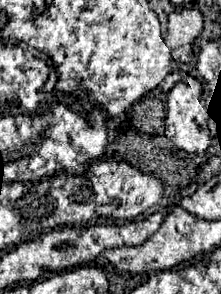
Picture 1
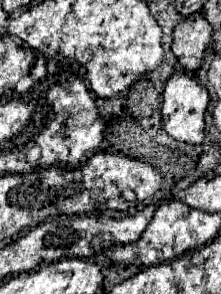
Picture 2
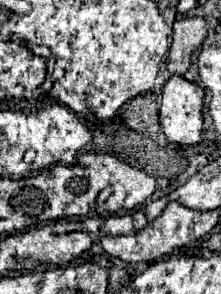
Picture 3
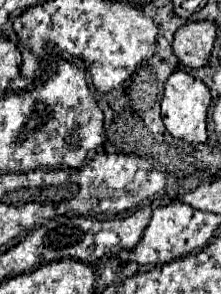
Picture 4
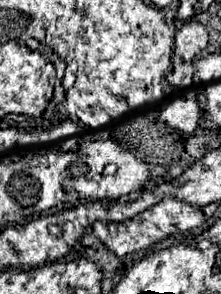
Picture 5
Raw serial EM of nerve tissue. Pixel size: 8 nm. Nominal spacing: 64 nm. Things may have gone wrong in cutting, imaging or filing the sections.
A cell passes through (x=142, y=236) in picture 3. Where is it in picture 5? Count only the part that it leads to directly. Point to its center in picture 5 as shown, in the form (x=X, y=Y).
(x=167, y=219)

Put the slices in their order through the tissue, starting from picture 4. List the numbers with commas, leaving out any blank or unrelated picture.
4, 2, 1, 3, 5

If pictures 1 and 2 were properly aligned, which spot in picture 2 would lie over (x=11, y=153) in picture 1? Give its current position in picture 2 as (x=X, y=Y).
(x=6, y=145)

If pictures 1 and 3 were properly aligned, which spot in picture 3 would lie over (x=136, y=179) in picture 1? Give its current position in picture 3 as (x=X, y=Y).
(x=129, y=171)

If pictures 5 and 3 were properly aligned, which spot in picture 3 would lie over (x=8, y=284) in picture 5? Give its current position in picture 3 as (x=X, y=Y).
(x=4, y=288)

